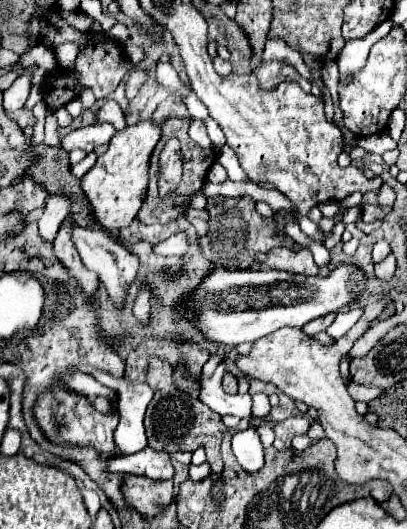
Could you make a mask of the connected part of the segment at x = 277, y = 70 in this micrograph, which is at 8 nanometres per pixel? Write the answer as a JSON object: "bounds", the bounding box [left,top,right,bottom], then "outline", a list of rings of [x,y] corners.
{"bounds":[255,60,311,90],"outline":[[[269,60],[269,62],[261,62],[261,66],[255,72],[257,82],[261,86],[261,90],[271,90],[273,86],[277,86],[277,82],[297,82],[303,90],[311,90],[311,84],[307,80],[303,80],[297,70],[283,62],[283,60]]]}

